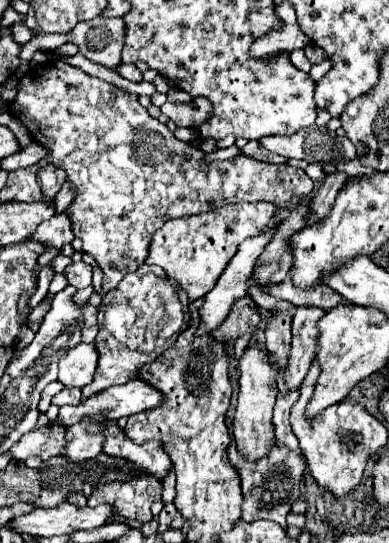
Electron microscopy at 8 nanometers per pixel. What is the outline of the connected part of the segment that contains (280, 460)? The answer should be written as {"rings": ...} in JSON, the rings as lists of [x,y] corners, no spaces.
{"rings":[[[275,439],[275,443],[269,449],[269,455],[249,461],[245,459],[235,443],[229,445],[229,459],[237,467],[241,477],[241,491],[243,491],[243,503],[241,503],[241,517],[245,521],[257,521],[257,519],[269,519],[279,523],[281,527],[287,527],[285,517],[291,511],[291,503],[299,499],[299,487],[303,481],[303,473],[307,469],[307,461],[297,451],[291,451]]]}

